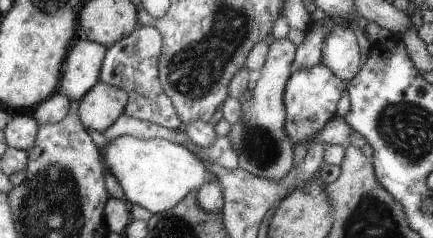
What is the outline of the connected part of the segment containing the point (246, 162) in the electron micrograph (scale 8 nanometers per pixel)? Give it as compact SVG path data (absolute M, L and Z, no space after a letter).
M287 37L277 40L269 46L266 63L254 75L256 87L250 100L241 104L242 120L231 126L228 136L232 139L239 156L239 166L257 177L278 182L287 176L293 167L294 144L285 133L285 104L283 94L291 72L297 46Z

